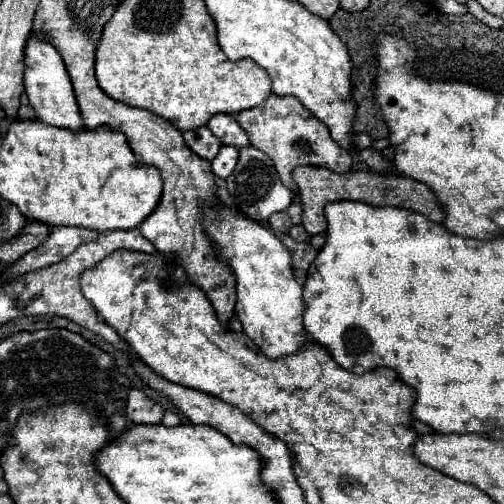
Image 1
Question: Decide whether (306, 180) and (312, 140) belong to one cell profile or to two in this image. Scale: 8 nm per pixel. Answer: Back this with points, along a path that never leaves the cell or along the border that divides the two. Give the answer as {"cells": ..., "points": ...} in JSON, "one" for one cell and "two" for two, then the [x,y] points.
{"cells":"two","points":[[297,196],[298,187],[295,181],[293,181],[292,176],[293,171],[297,167],[326,167],[340,174],[353,170]]}

